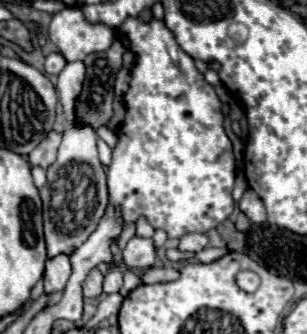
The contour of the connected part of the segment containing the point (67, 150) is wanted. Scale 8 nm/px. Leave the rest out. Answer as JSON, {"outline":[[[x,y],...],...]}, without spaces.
{"outline":[[[68,62],[66,68],[58,74],[58,96],[66,114],[66,130],[62,132],[62,144],[58,148],[56,168],[48,168],[48,180],[40,188],[42,204],[44,204],[44,238],[48,248],[48,258],[66,252],[72,256],[78,250],[78,244],[84,244],[98,226],[98,220],[106,214],[108,208],[108,186],[106,172],[98,160],[96,152],[96,132],[94,128],[78,128],[74,124],[74,100],[78,100],[78,92],[82,92],[84,82],[84,64]]]}

